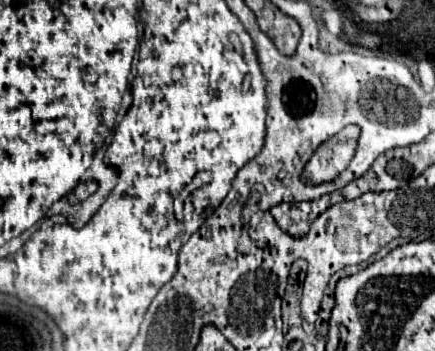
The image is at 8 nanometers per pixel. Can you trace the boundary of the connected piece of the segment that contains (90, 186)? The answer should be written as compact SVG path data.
M91 181L91 183L81 183L71 195L69 195L69 201L73 201L73 203L79 203L79 201L83 201L83 199L87 199L89 195L93 195L97 191L97 183L95 181Z

